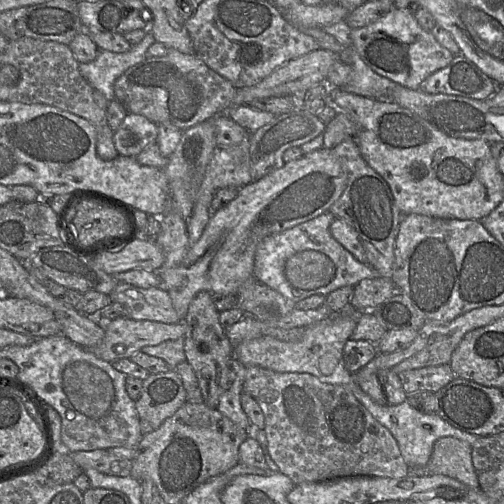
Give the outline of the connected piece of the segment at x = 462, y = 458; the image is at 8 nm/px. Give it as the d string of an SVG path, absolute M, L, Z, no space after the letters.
M441 437L433 445L428 463L421 469L411 469L411 474L441 474L479 489L479 481L472 463L472 447L454 437Z

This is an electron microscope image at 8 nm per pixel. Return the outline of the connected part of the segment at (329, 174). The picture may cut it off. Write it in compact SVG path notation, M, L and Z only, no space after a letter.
M321 148L304 154L301 158L272 171L258 181L239 188L237 197L223 208L211 213L210 220L199 240L190 245L181 264L170 269L158 270L160 285L167 291L173 307L184 321L192 299L201 291L211 294L235 294L242 283L254 277L254 259L258 244L267 236L278 234L307 222L328 211L346 187L346 175L333 151Z

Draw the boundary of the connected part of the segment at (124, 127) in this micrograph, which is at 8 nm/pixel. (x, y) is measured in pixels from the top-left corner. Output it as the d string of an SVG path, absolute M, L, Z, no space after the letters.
M128 112L120 127L114 131L113 142L120 155L136 157L156 142L158 124L140 114Z

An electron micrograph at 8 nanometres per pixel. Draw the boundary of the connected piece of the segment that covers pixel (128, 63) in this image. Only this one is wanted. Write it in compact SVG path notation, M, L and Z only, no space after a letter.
M146 31L145 37L140 43L131 46L131 49L124 53L116 53L98 48L96 58L88 63L79 63L79 72L85 80L110 102L115 100L114 83L130 67L142 62L147 57L148 48L156 42L153 34Z

